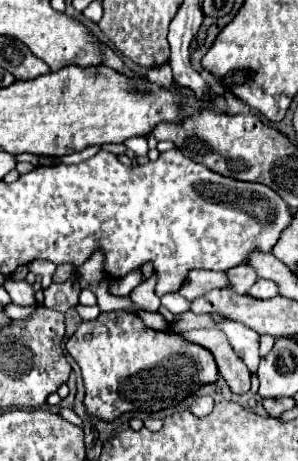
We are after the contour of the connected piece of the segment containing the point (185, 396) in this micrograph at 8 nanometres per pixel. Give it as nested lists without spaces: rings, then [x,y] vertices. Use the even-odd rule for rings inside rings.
[[[102,312],[98,320],[82,322],[80,328],[68,338],[66,348],[82,370],[82,380],[86,388],[86,412],[104,422],[114,422],[126,412],[138,412],[152,418],[166,418],[174,414],[184,402],[192,400],[196,390],[218,380],[218,366],[210,350],[188,342],[180,334],[146,328],[138,320],[138,316],[128,312]]]

